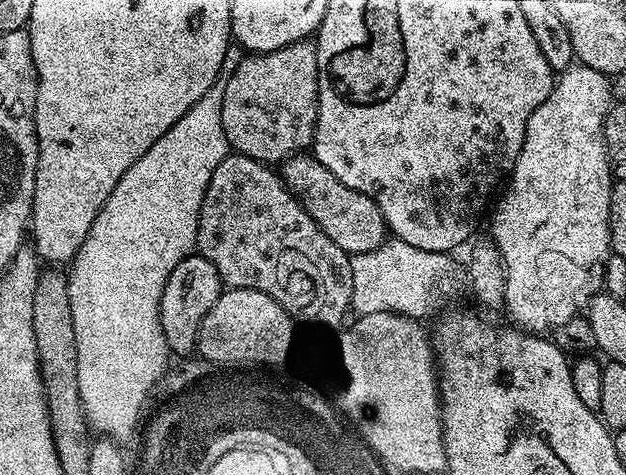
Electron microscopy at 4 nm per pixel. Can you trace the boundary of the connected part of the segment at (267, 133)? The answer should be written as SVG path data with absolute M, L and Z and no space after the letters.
M312 39L300 40L291 46L283 46L279 50L271 50L270 52L258 52L256 54L246 55L239 62L239 66L235 66L235 70L231 74L231 78L227 82L227 90L223 90L223 134L227 134L227 142L230 149L238 156L246 156L247 158L255 158L262 162L284 162L291 156L304 153L306 150L312 149L313 139L315 138L315 130L317 129L317 91L319 90L319 78L317 77L317 45Z

